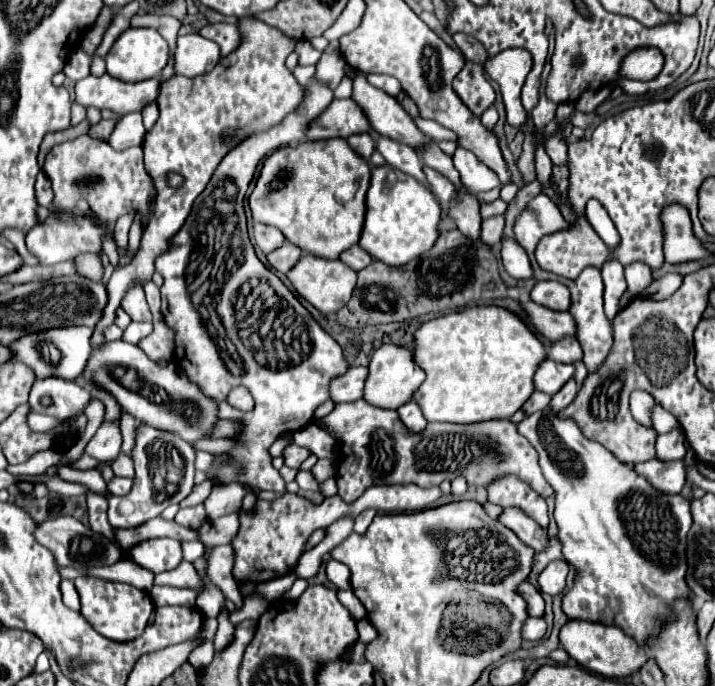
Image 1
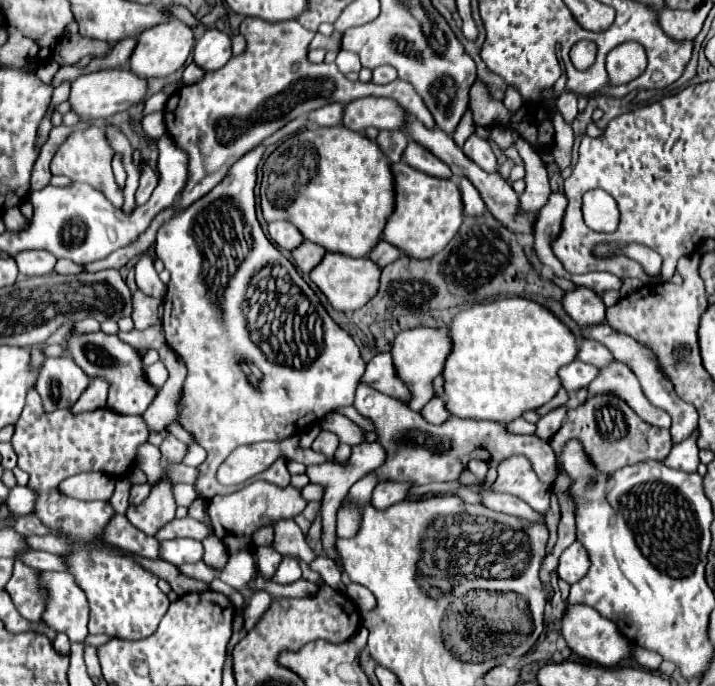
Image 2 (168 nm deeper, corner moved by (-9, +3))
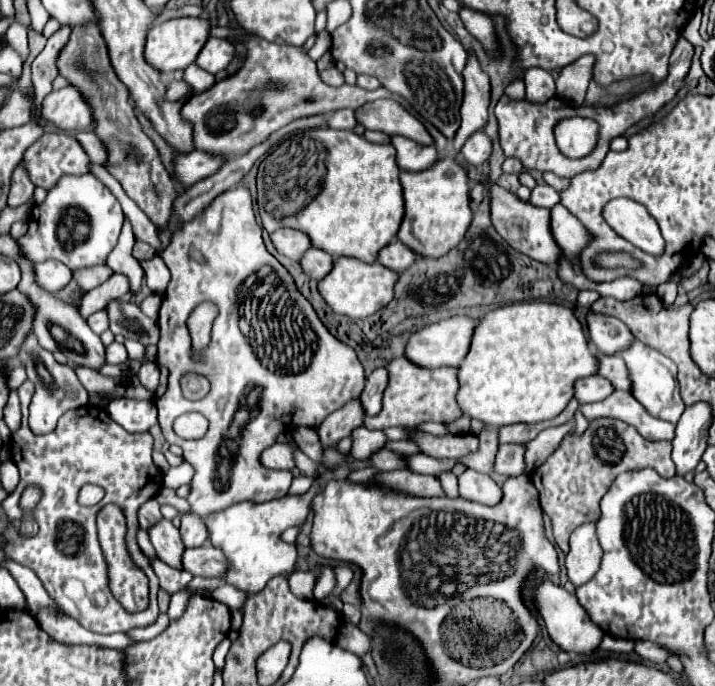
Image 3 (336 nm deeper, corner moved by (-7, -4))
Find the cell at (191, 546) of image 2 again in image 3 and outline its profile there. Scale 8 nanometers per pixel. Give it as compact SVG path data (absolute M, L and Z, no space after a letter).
M203 545L197 549L185 549L181 557L181 565L185 571L191 575L201 575L201 577L217 577L225 575L227 559L219 549L213 545Z

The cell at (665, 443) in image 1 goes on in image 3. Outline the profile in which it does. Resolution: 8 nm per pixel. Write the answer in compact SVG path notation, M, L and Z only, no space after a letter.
M633 341L633 345L629 345L629 349L623 349L619 353L629 369L629 379L633 381L633 397L655 417L667 419L669 423L677 425L677 421L681 419L681 413L685 411L685 405L679 397L679 389L677 389L677 379L671 373L669 367L673 367L673 361L669 361L669 357L665 357L663 353L659 353L657 349L641 343L641 341Z

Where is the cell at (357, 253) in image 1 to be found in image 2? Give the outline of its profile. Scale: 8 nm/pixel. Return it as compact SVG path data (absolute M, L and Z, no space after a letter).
M381 240L381 242L375 246L375 250L371 250L371 254L369 254L369 258L371 258L377 266L381 266L381 268L385 268L387 264L399 260L399 256L401 256L401 250L395 248L393 244L389 244L387 240Z

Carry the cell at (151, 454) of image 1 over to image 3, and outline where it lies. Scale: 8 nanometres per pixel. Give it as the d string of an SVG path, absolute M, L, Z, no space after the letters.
M161 519L161 521L157 521L157 525L151 525L147 533L157 551L157 557L161 561L165 561L167 565L181 569L181 555L183 555L185 547L179 537L179 529L173 527L171 521Z

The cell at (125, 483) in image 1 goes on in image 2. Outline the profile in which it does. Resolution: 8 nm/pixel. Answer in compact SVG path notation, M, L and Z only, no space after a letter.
M135 484L131 486L131 496L129 496L129 502L131 504L141 504L151 492L151 486L149 484Z

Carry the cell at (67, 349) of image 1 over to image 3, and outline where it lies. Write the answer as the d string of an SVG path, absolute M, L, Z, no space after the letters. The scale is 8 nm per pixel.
M105 311L93 313L93 315L87 319L87 323L89 323L89 327L91 327L95 333L103 333L103 331L109 327L109 319L107 319Z

